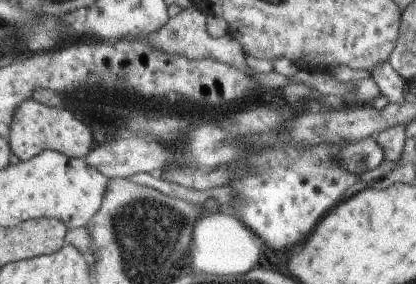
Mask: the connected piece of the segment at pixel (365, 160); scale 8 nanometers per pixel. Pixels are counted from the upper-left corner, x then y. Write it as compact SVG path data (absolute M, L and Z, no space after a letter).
M376 136L352 140L340 152L342 166L358 176L362 176L366 170L374 170L382 160L384 160L384 148L376 142Z

